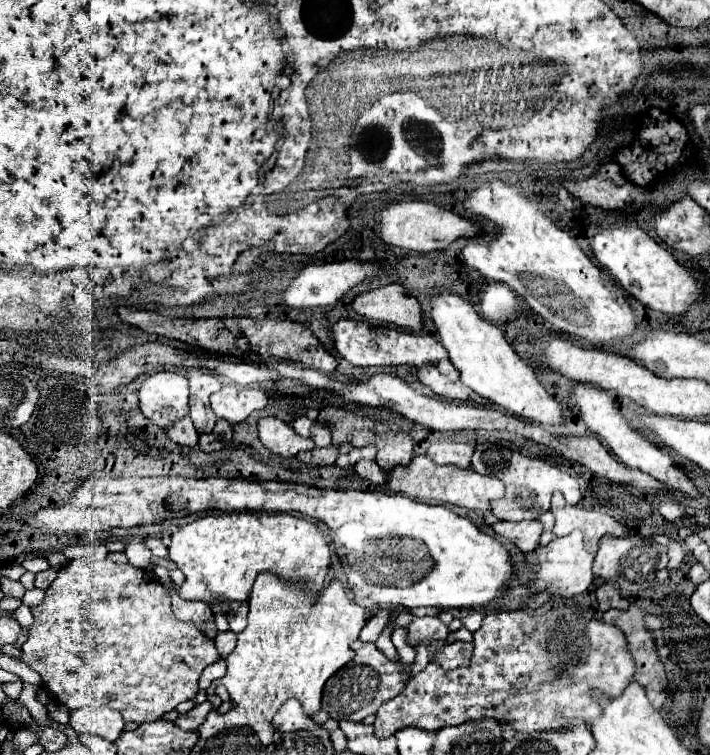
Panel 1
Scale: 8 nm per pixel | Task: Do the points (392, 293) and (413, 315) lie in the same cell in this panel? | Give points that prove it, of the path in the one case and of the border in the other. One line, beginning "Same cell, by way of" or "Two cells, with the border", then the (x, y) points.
Same cell, by way of (400, 309)

